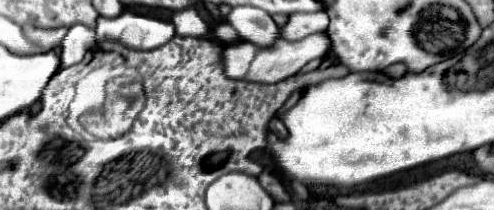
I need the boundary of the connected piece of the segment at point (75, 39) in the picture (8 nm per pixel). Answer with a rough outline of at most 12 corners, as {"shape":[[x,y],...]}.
{"shape":[[69,28],[61,42],[61,68],[83,60],[95,46],[95,30]]}

